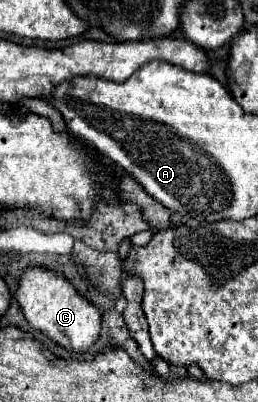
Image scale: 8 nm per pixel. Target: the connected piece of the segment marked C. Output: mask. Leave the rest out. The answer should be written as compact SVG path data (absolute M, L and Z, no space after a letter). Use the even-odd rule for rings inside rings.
M23 269L17 287L17 301L25 313L25 319L35 329L57 341L61 347L67 347L69 351L89 349L101 331L101 311L55 269Z

